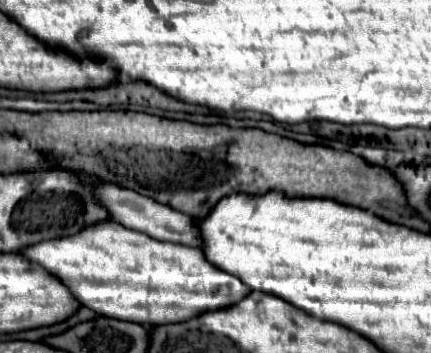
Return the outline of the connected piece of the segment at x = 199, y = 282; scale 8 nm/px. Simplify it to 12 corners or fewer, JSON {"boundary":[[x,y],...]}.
{"boundary":[[114,221],[20,253],[84,307],[182,323],[252,293]]}

